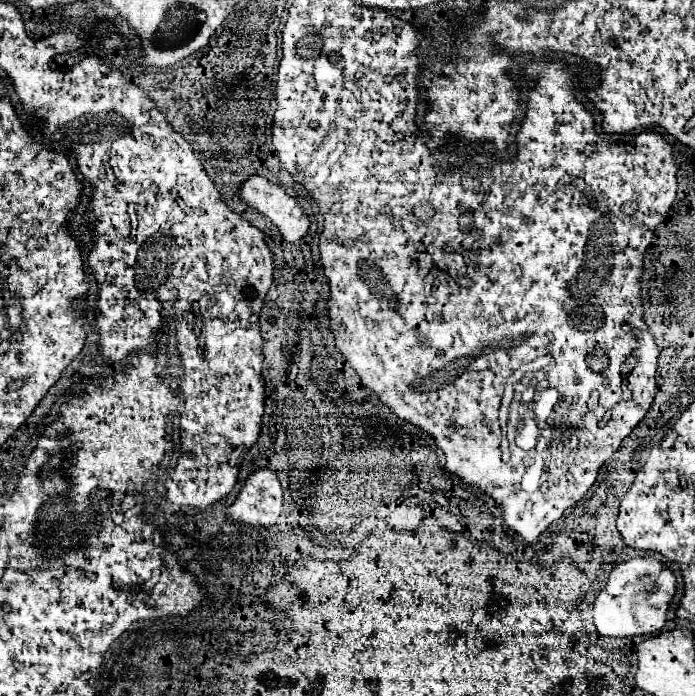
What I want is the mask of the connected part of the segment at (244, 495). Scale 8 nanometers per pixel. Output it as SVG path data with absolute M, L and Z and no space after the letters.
M268 468L256 470L240 490L236 502L228 508L228 518L254 528L274 524L282 514L284 498L276 474Z

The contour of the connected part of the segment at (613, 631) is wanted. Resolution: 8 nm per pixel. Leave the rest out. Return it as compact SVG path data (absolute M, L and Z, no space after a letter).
M632 558L618 564L604 590L594 600L594 624L602 636L656 636L666 624L666 612L676 594L674 572L658 558Z

